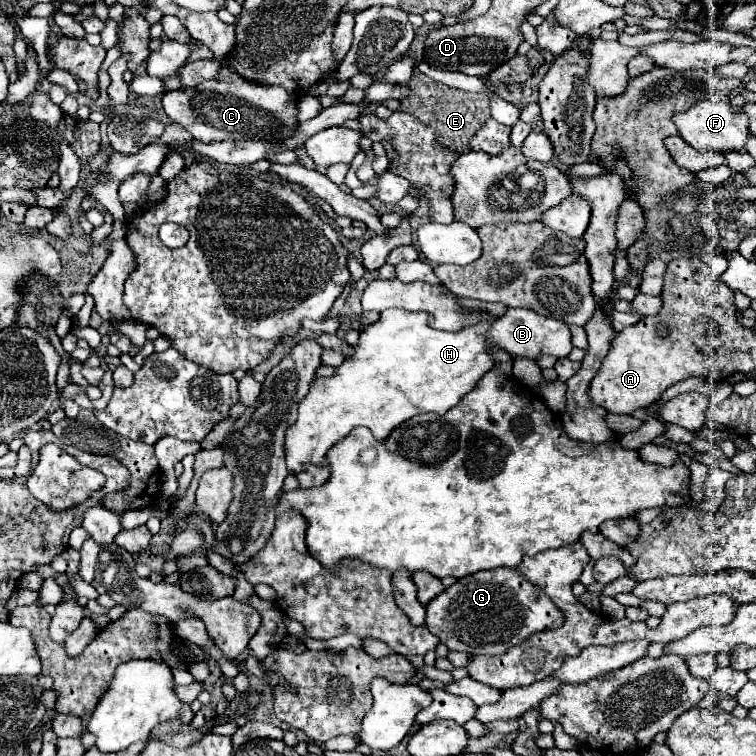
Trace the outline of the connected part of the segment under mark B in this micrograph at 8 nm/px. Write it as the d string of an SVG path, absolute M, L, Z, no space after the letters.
M509 308L505 316L497 318L489 330L489 340L507 350L511 356L537 358L539 354L553 354L557 358L565 358L571 352L571 330L567 322L541 316L527 308Z

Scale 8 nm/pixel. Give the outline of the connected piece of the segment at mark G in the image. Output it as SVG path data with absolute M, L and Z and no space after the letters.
M495 568L457 580L427 604L427 630L449 650L467 654L503 654L527 636L561 626L557 606L513 568Z

